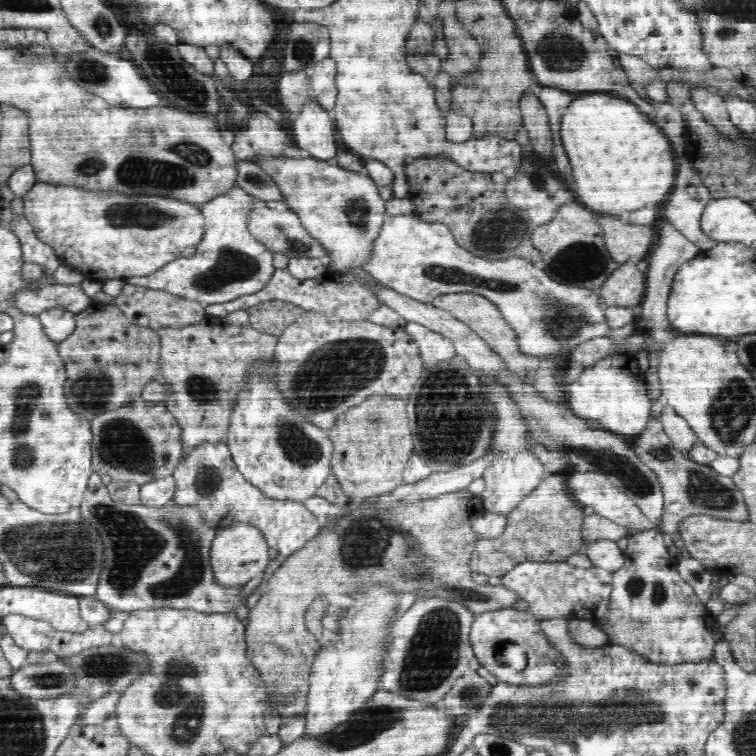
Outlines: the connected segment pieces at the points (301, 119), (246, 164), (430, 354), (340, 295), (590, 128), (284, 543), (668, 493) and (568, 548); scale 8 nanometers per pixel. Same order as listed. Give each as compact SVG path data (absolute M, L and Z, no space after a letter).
M308 98L306 105L294 118L294 126L290 131L294 146L308 151L318 160L330 160L338 154L334 122L314 98Z
M253 160L241 161L237 164L238 179L236 186L253 196L259 202L279 205L284 202L285 195L274 183L274 180L259 168Z
M407 321L405 331L413 336L413 340L417 341L418 347L421 348L421 357L426 368L438 367L437 363L450 360L457 355L455 346L449 338L422 324Z
M360 268L358 271L336 272L326 270L322 275L302 280L292 276L287 269L274 269L268 284L262 290L251 295L242 295L226 302L218 304L208 304L205 306L205 312L208 315L225 317L235 310L242 309L246 312L248 307L278 299L294 303L305 311L314 311L317 313L336 313L344 318L352 320L366 320L368 316L376 310L383 302L376 296L376 293L369 288L374 283L378 283L366 271Z
M586 94L584 98L575 98L562 116L560 128L562 144L568 152L570 164L574 168L576 190L580 202L586 204L590 210L596 212L610 212L620 214L622 210L638 210L648 204L662 202L668 190L676 183L676 158L672 152L672 144L661 128L652 122L652 116L640 112L640 108L633 101L622 98L612 98L608 94Z
M223 441L195 446L178 463L172 475L177 487L171 502L200 506L204 511L204 519L217 529L229 527L238 521L257 525L268 546L279 550L281 558L302 548L323 525L302 501L276 500L248 482L237 469L229 446Z
M651 417L648 420L646 430L638 434L633 447L640 461L658 475L658 483L664 495L664 508L659 525L654 527L661 533L678 531L679 522L692 515L749 522L749 507L732 477L716 472L710 464L693 461L685 452L674 448L672 440L663 429L660 418Z
M558 466L550 469L547 477L506 515L506 528L502 534L493 539L479 538L475 542L474 552L469 560L472 572L486 574L489 577L502 577L522 561L566 561L572 554L582 552L584 549L580 535L585 517L583 507L572 499L564 476L558 474Z

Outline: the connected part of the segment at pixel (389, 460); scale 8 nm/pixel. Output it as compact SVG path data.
M372 395L360 406L346 410L329 431L333 442L332 472L336 474L349 504L391 493L402 484L402 472L413 452L407 402L392 396Z

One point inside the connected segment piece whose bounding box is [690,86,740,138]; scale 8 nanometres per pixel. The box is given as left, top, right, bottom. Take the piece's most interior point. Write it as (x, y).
(712, 106)

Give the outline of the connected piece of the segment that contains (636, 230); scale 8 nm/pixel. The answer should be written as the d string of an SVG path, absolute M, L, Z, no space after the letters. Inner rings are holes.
M616 216L596 219L604 231L606 249L616 263L625 263L630 258L644 259L650 254L655 239L648 225L622 224Z

